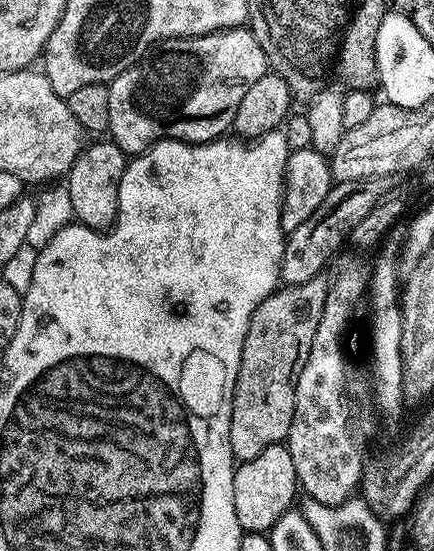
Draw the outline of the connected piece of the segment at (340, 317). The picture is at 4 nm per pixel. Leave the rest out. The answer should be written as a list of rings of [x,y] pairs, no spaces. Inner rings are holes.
[[[331,291],[329,293],[326,305],[322,311],[322,317],[320,318],[320,326],[316,328],[316,338],[312,338],[312,350],[308,356],[308,362],[304,366],[304,370],[300,374],[298,379],[298,393],[296,394],[296,406],[294,407],[294,413],[292,414],[292,426],[290,427],[290,433],[285,438],[286,449],[292,454],[292,466],[296,466],[296,474],[298,475],[298,483],[301,491],[307,496],[318,500],[318,502],[326,504],[340,504],[349,500],[350,497],[355,495],[356,489],[362,480],[362,476],[356,476],[354,474],[354,408],[360,408],[356,398],[367,395],[368,390],[364,388],[358,376],[354,373],[354,368],[350,365],[350,360],[346,357],[346,352],[342,349],[342,339],[346,336],[346,331],[350,328],[350,300],[346,296],[341,296],[340,293]]]

